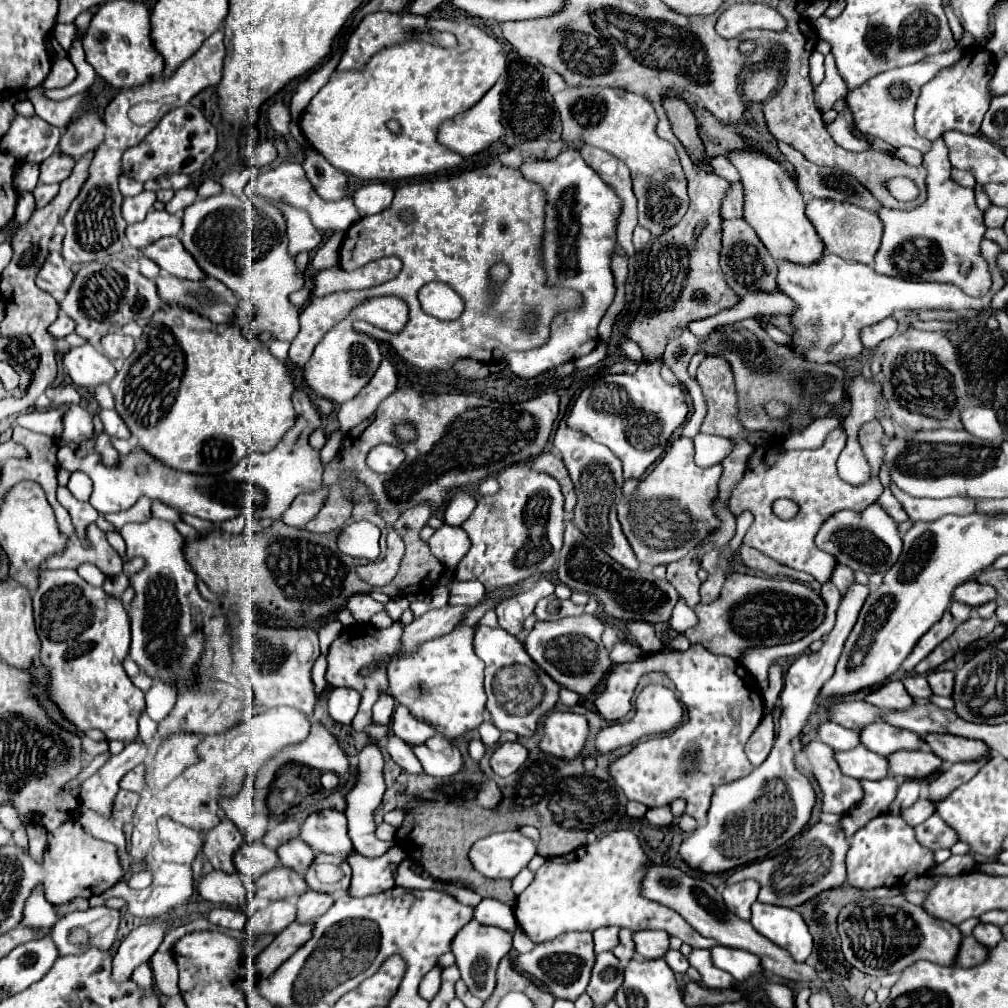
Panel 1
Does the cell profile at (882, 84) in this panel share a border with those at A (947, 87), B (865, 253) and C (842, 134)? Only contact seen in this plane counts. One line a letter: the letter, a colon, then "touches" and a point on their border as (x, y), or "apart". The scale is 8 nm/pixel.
A: touches (920, 92)
B: apart
C: touches (853, 117)

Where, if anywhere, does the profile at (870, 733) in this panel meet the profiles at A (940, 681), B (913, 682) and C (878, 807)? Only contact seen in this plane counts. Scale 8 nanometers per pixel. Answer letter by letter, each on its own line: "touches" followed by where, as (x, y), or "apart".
A: apart
B: apart
C: apart

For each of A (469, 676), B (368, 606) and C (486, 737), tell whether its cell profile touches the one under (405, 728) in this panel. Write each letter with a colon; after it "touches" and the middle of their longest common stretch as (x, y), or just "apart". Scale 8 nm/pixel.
A: touches (418, 718)
B: apart
C: apart

